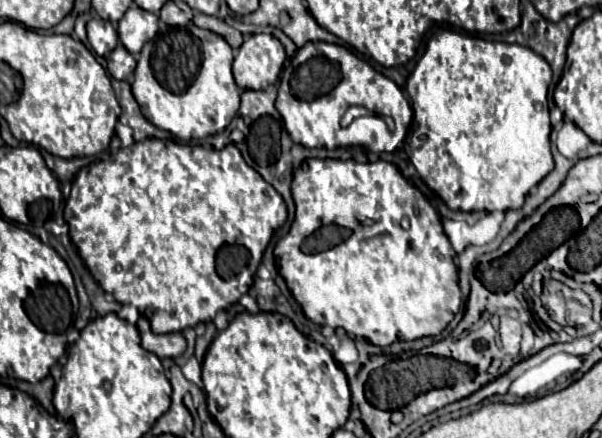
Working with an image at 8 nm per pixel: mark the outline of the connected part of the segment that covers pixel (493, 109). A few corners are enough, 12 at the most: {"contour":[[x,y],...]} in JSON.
{"contour":[[453,29],[407,79],[405,153],[453,211],[551,169],[551,67]]}

